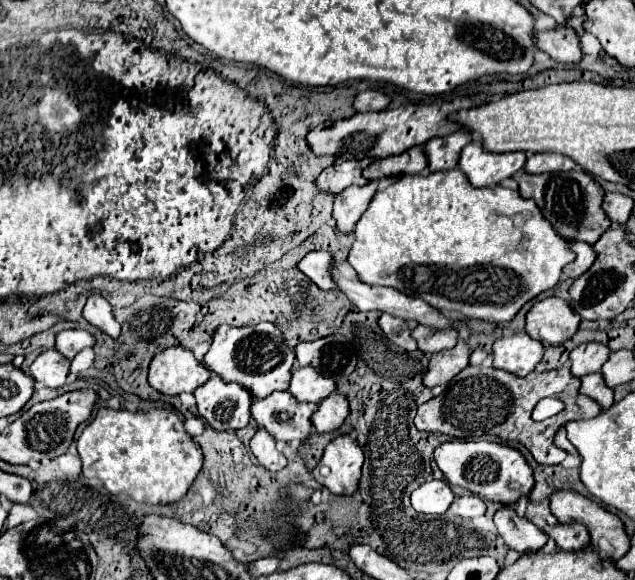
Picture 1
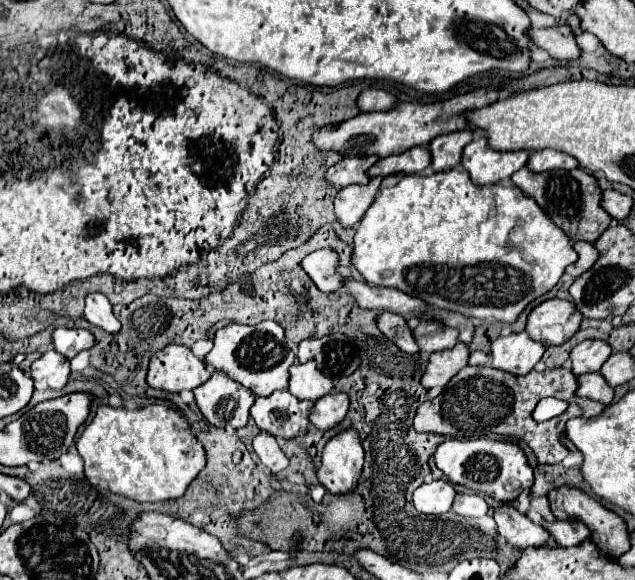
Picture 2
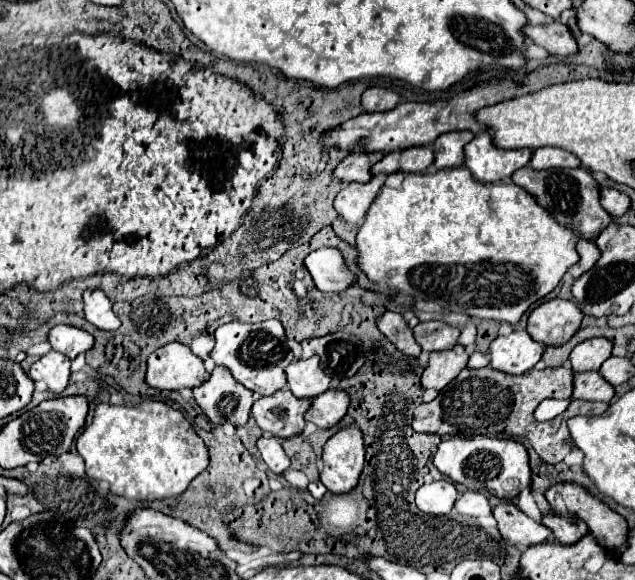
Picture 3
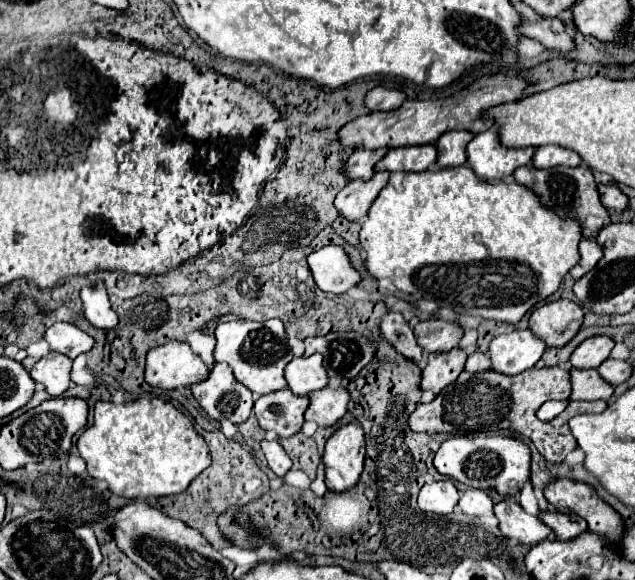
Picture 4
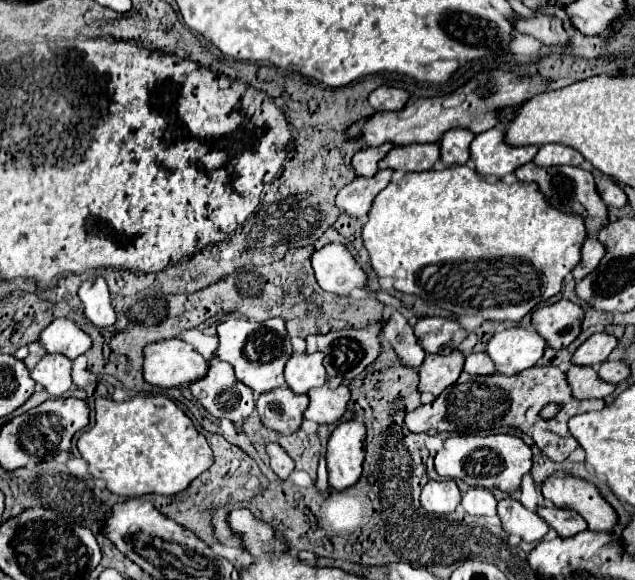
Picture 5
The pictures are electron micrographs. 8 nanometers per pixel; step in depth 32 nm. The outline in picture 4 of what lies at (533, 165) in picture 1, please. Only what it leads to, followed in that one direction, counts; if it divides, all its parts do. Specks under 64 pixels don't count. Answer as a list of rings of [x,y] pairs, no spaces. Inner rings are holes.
[[[540,146],[532,158],[536,168],[552,168],[552,166],[580,166],[582,158],[564,146]]]

